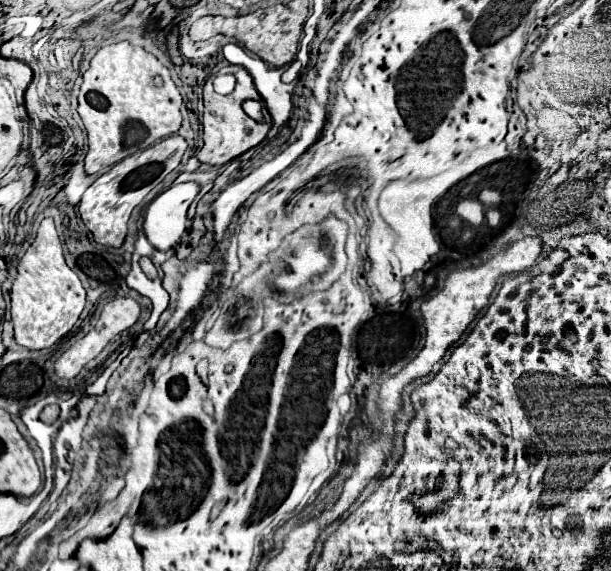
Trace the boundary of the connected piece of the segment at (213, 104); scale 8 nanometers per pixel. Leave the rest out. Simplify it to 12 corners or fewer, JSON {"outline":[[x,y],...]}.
{"outline":[[243,66],[221,68],[237,86],[221,96],[203,88],[199,162],[221,166],[261,144],[271,128],[241,104],[263,102]]}

